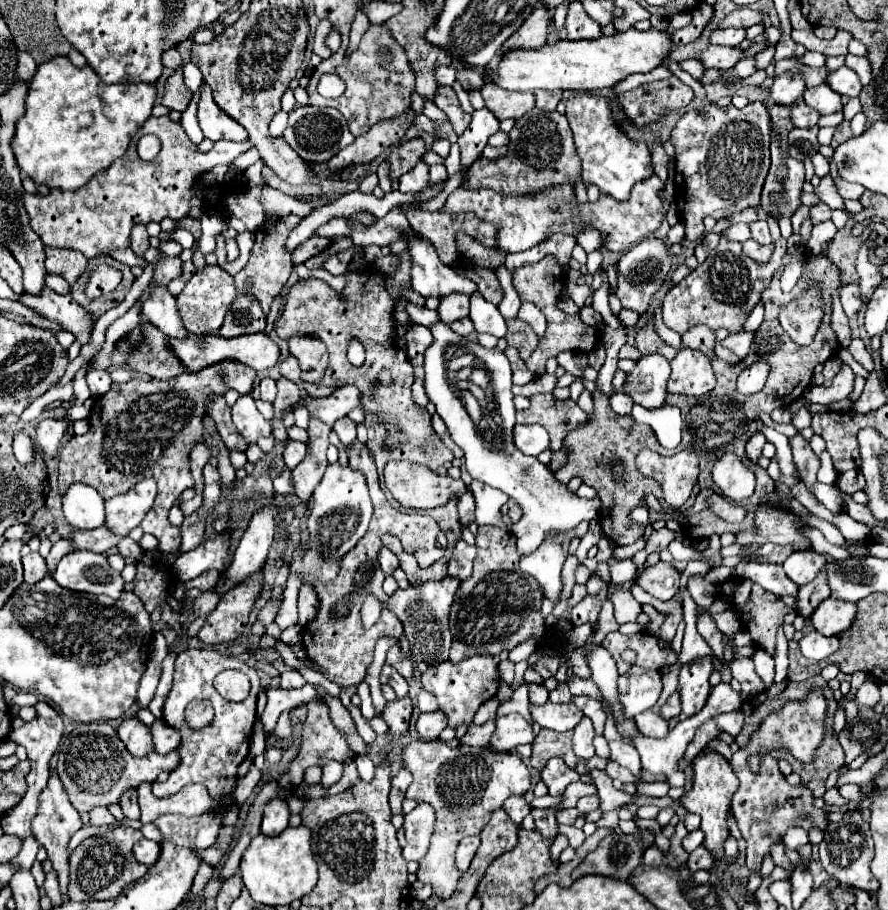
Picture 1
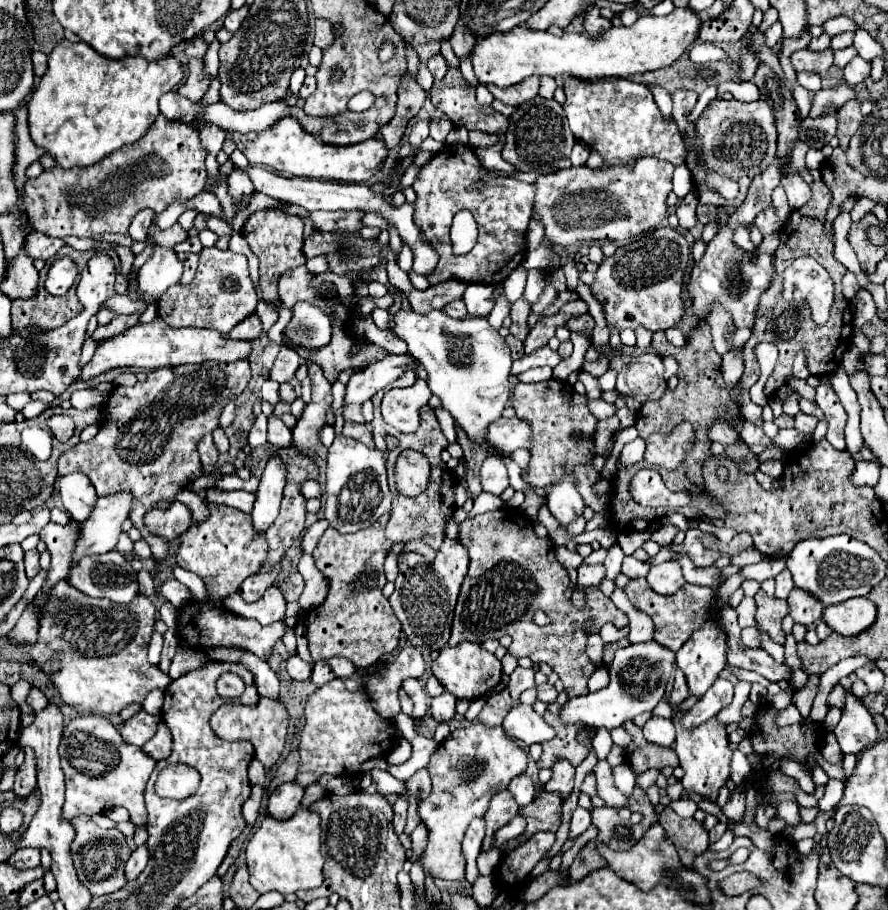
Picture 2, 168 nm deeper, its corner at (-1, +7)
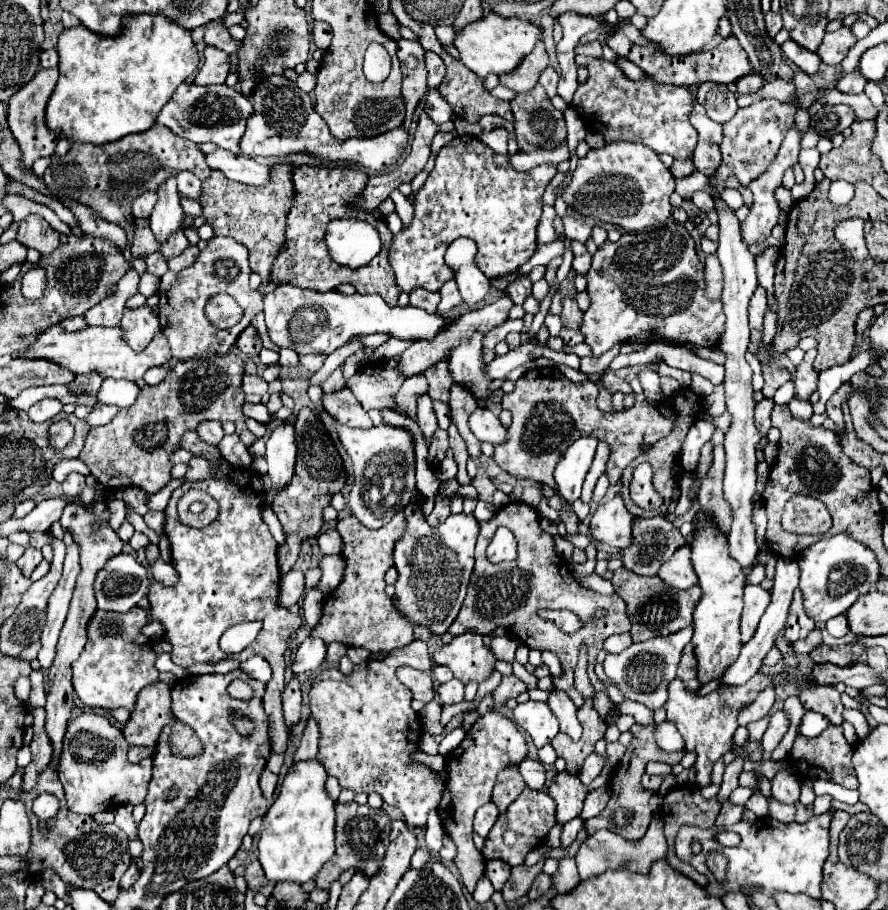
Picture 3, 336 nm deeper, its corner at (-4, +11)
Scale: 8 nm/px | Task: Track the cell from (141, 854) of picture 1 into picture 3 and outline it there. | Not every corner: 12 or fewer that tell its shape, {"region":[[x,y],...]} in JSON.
{"region":[[132,862],[124,872],[120,886],[128,888],[140,876],[138,866]]}

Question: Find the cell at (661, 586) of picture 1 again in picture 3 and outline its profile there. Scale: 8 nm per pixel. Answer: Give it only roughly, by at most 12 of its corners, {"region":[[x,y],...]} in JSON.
{"region":[[690,546],[662,564],[658,576],[672,588],[696,584]]}

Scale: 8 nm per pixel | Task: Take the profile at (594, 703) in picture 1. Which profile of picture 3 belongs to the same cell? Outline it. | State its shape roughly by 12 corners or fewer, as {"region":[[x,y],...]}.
{"region":[[598,752],[586,758],[578,778],[588,784],[606,766],[606,756]]}

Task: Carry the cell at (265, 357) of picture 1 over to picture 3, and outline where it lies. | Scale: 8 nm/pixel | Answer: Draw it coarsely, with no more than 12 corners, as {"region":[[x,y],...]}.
{"region":[[48,328],[18,352],[76,374],[140,380],[172,360],[166,336],[132,352],[124,330]]}

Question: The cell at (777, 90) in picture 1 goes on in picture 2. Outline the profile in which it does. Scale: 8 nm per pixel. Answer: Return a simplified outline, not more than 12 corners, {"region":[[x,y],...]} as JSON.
{"region":[[797,50],[791,62],[797,72],[825,72],[833,66],[833,50]]}

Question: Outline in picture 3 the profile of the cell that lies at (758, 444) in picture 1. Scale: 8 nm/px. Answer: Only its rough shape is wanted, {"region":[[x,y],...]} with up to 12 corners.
{"region":[[764,398],[754,408],[754,424],[762,436],[772,428],[774,400]]}

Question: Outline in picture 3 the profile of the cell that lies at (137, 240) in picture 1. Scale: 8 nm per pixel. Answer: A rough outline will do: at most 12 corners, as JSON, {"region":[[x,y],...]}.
{"region":[[144,192],[134,200],[136,220],[148,220],[156,204],[156,192]]}

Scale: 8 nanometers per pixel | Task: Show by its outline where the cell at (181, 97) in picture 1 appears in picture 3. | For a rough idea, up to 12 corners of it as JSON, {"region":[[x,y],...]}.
{"region":[[214,46],[204,48],[204,64],[194,84],[224,84],[230,58]]}

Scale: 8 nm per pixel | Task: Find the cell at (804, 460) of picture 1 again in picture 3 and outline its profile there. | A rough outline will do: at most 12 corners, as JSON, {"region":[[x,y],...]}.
{"region":[[790,400],[790,412],[800,420],[812,418],[812,404]]}

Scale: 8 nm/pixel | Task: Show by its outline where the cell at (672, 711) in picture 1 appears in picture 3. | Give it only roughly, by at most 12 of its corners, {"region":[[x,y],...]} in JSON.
{"region":[[686,644],[678,666],[678,678],[686,690],[696,692],[696,658],[692,644]]}

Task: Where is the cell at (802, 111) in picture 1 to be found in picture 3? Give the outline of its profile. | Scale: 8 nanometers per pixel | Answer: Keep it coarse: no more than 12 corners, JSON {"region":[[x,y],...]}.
{"region":[[858,72],[842,76],[836,84],[840,92],[860,94],[866,78]]}

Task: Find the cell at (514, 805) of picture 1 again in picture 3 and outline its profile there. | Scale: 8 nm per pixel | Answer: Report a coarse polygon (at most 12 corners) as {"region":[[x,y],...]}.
{"region":[[524,758],[518,770],[528,788],[542,790],[546,774],[538,760]]}

